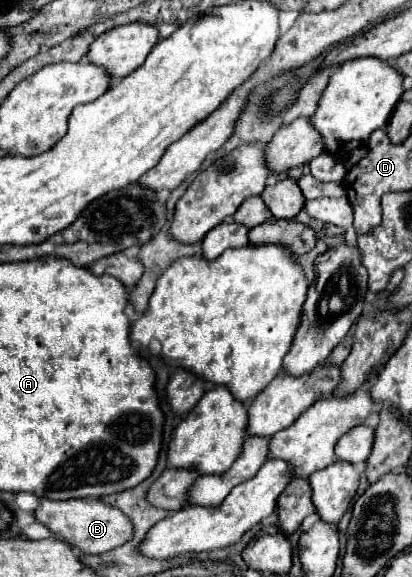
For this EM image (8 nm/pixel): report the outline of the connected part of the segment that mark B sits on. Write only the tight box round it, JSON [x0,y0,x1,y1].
[36,499,132,555]

